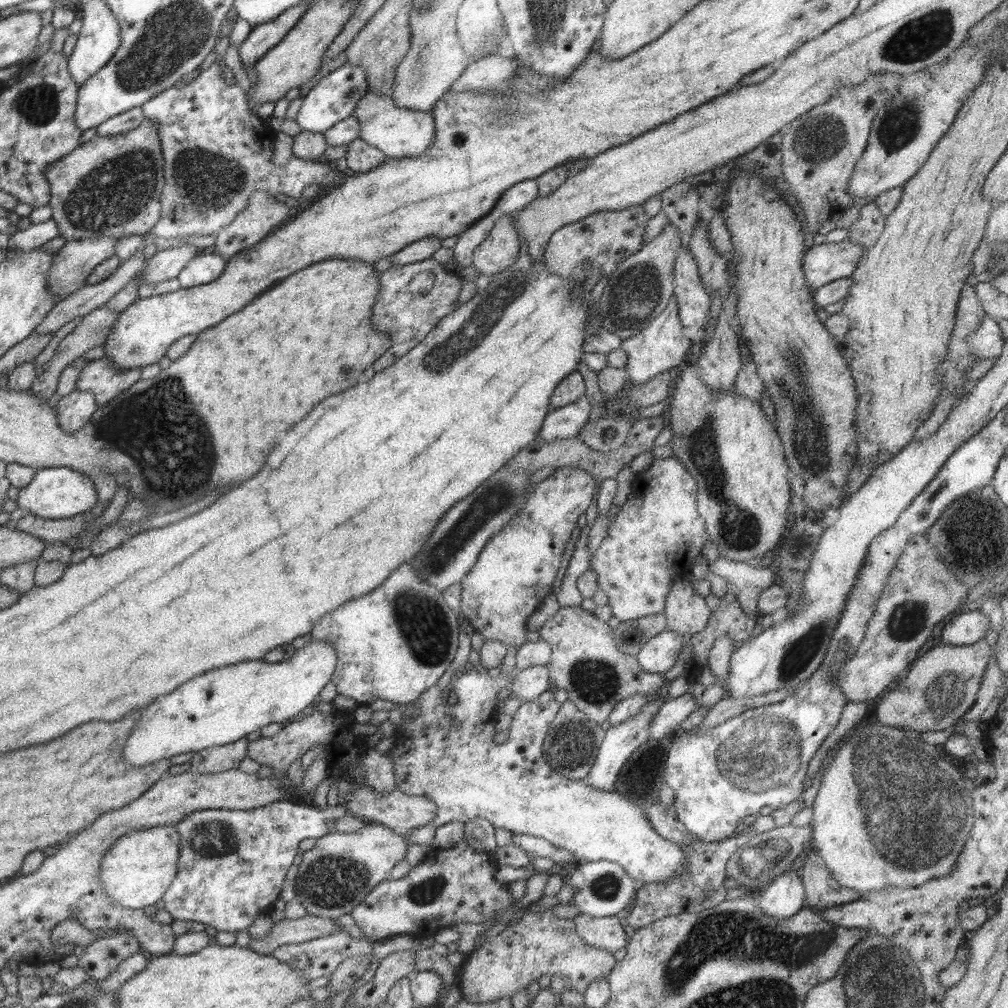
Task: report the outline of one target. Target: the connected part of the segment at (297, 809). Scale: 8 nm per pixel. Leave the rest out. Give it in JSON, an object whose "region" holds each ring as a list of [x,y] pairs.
{"region":[[[277,800],[251,810],[196,810],[184,816],[174,827],[179,833],[180,847],[176,875],[163,895],[165,911],[175,920],[199,921],[216,931],[236,933],[245,930],[263,908],[280,898],[280,890],[288,868],[303,838],[319,838],[332,831],[336,820],[349,814],[336,801],[320,810],[300,800]]]}

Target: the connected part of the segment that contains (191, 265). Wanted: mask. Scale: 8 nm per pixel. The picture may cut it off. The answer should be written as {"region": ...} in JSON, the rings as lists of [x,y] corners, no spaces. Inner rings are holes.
{"region":[[[197,252],[192,259],[185,263],[176,279],[182,288],[207,284],[216,280],[225,263],[226,261],[217,253],[204,254]]]}

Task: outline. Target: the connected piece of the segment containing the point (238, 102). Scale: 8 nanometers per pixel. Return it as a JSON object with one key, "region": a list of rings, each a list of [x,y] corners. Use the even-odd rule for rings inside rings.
{"region":[[[211,63],[211,66],[207,68],[204,72],[200,72],[197,76],[192,76],[186,79],[186,84],[181,89],[176,89],[174,86],[171,88],[166,88],[162,90],[159,94],[151,97],[147,102],[144,102],[140,108],[143,111],[144,118],[156,120],[156,129],[159,136],[159,145],[161,145],[161,153],[163,154],[163,176],[164,185],[160,194],[160,217],[155,223],[155,226],[151,228],[150,232],[153,233],[157,238],[186,238],[193,235],[210,235],[214,234],[219,230],[219,228],[224,227],[227,223],[233,220],[233,217],[243,210],[243,207],[247,204],[248,196],[253,191],[263,191],[268,195],[286,194],[287,196],[292,196],[297,199],[301,197],[301,191],[305,186],[309,184],[323,184],[328,187],[333,186],[333,180],[337,176],[336,168],[331,162],[320,160],[301,160],[296,156],[291,156],[288,158],[288,164],[284,166],[274,166],[271,162],[271,155],[273,155],[273,130],[269,125],[265,124],[255,113],[251,113],[247,107],[245,95],[243,89],[241,89],[237,83],[234,82],[233,85],[227,85],[225,80],[221,77],[221,71],[219,68],[220,64]]]}

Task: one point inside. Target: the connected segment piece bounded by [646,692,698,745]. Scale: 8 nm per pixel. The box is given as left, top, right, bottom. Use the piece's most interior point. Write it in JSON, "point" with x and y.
{"point":[671,713]}

